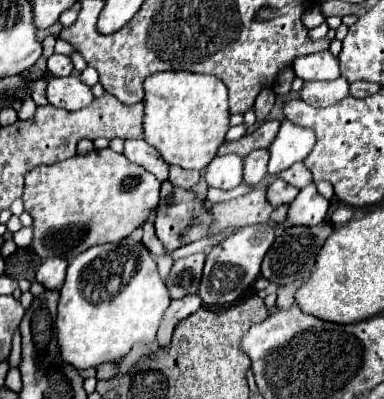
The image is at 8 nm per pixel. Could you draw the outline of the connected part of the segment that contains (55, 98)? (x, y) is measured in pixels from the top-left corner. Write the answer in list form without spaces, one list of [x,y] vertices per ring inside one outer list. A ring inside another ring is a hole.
[[[69,75],[61,79],[55,77],[49,81],[47,99],[53,107],[65,111],[77,111],[81,107],[87,107],[93,101],[93,93],[85,83],[81,83],[81,79]]]

